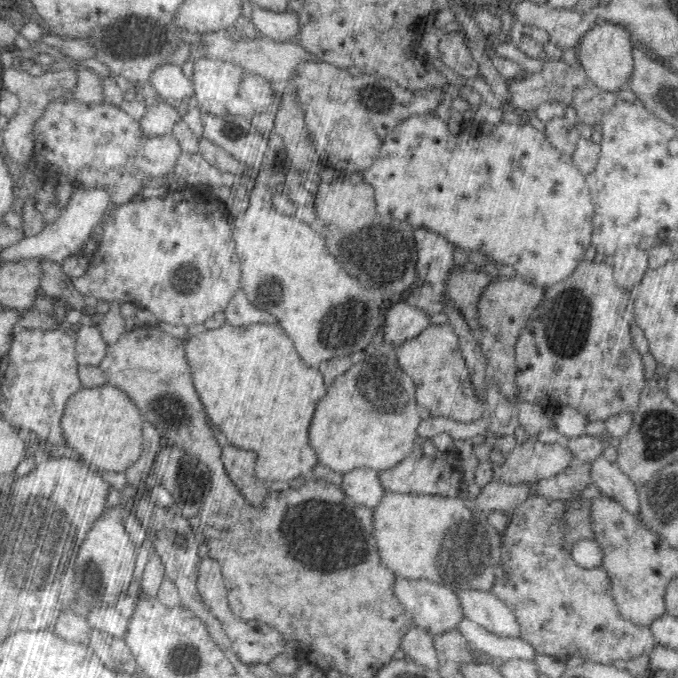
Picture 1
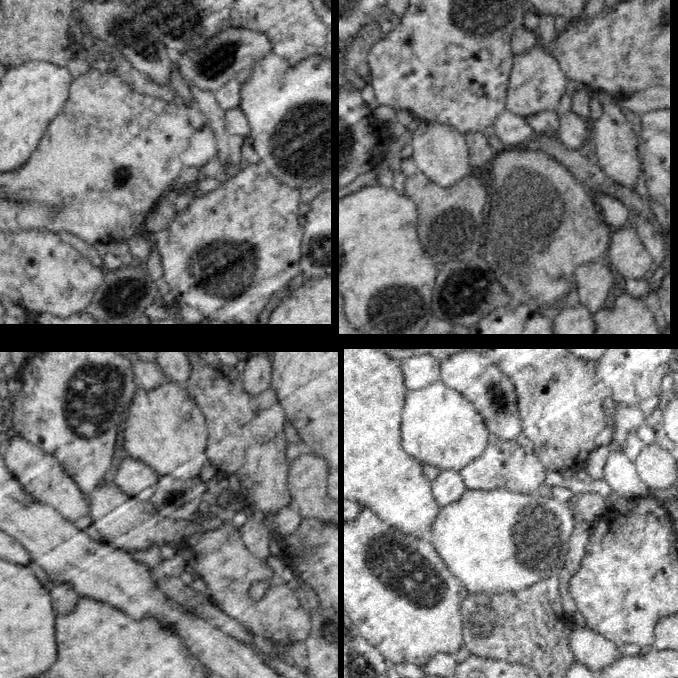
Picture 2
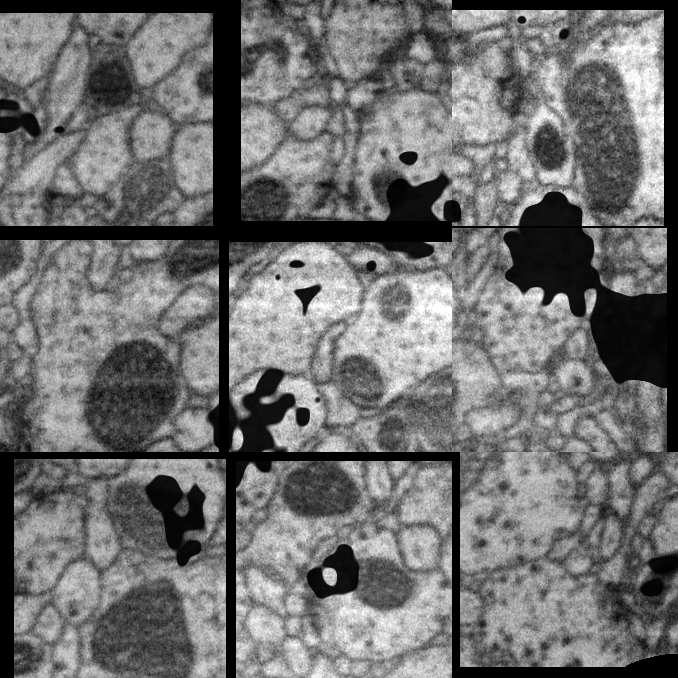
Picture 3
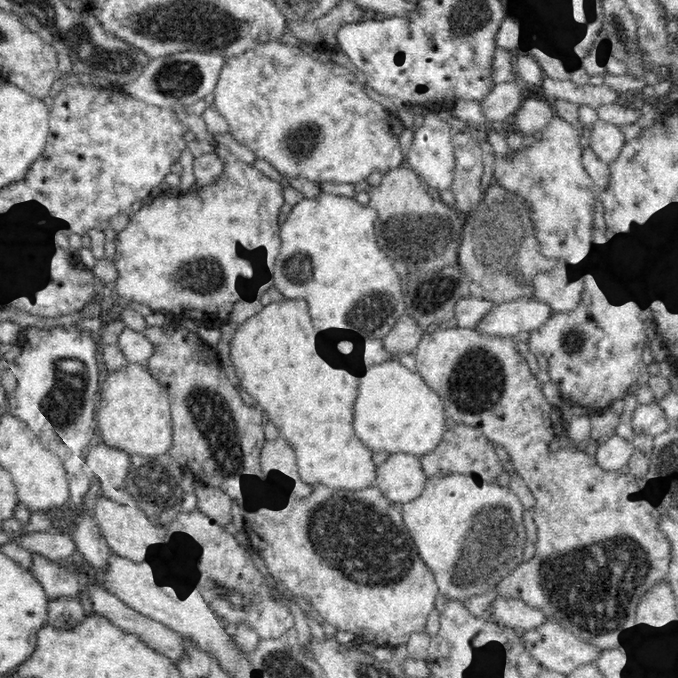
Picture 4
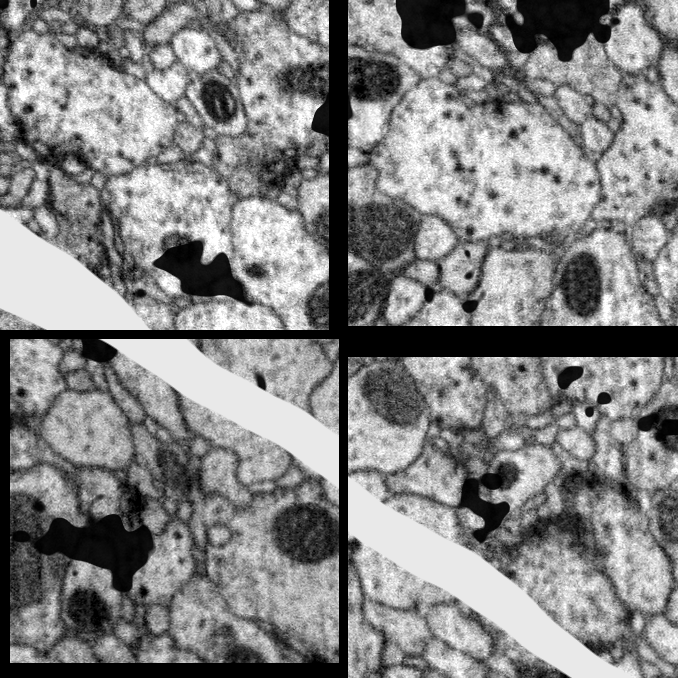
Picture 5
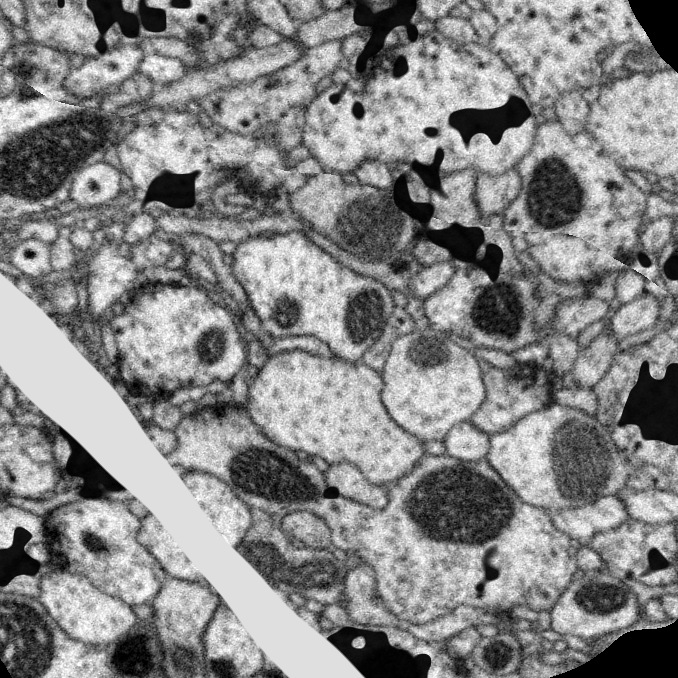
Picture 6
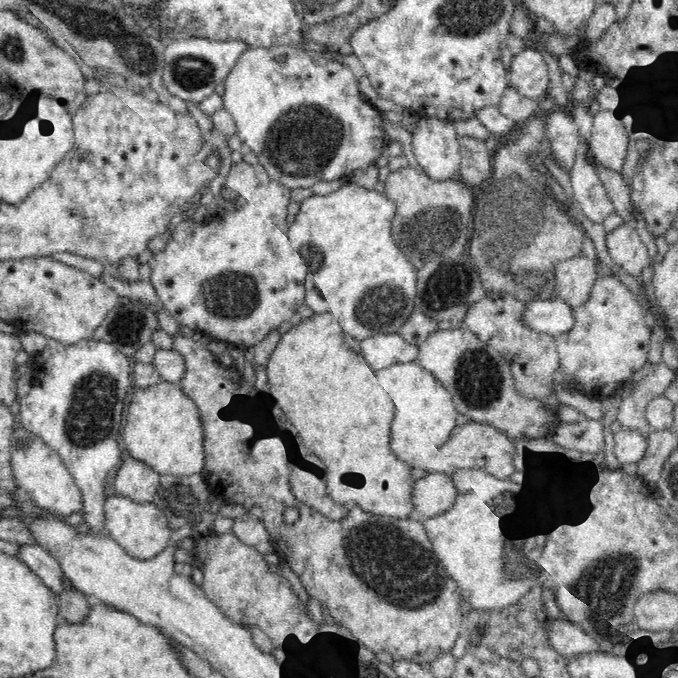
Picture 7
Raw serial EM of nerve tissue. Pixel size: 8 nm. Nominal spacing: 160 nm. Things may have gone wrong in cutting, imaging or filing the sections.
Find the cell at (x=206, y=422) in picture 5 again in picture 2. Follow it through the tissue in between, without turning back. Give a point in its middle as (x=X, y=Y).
(x=349, y=398)

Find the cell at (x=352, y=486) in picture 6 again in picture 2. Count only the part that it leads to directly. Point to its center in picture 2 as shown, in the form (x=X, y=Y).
(x=306, y=483)

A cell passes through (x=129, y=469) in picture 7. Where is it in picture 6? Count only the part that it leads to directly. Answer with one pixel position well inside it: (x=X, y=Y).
(x=184, y=610)

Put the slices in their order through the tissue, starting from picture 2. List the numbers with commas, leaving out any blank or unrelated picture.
2, 7, 4, 3, 6, 1, 5

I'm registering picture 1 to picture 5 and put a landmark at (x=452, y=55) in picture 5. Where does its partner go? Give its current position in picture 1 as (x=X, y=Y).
(x=436, y=79)

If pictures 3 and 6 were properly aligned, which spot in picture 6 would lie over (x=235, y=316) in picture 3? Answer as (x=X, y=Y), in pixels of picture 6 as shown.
(x=361, y=446)

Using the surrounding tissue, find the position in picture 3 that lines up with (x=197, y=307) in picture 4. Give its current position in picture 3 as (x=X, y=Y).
(x=357, y=196)

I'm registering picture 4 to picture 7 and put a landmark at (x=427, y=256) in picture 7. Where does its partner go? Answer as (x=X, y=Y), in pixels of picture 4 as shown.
(x=430, y=259)

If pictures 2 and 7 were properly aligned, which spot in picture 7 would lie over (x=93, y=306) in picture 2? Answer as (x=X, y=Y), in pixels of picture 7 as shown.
(x=112, y=332)

